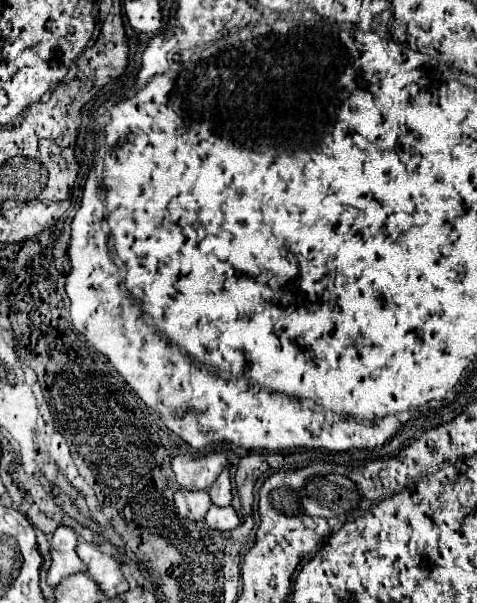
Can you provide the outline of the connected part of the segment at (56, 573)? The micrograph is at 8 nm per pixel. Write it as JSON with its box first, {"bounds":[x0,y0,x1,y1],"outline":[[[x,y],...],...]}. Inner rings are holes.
{"bounds":[47,527,85,587],"outline":[[[57,527],[51,539],[51,549],[49,549],[51,565],[47,571],[47,583],[51,587],[55,587],[67,575],[73,575],[79,571],[85,573],[85,565],[75,553],[75,545],[77,545],[75,531],[69,527]]]}

